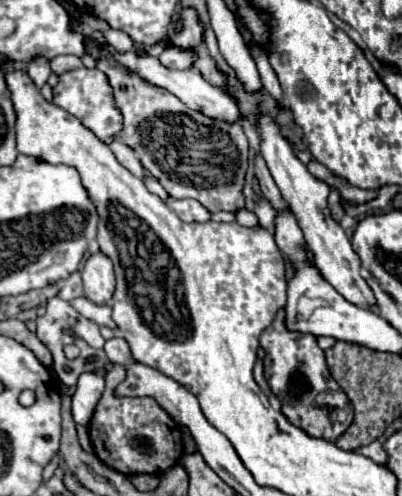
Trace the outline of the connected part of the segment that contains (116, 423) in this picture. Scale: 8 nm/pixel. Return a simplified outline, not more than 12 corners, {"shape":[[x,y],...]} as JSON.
{"shape":[[115,364],[89,422],[97,458],[123,476],[183,456],[177,422],[153,398],[119,398]]}

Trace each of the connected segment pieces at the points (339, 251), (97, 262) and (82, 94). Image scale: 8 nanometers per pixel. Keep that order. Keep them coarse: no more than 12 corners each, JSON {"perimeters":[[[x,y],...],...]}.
{"perimeters":[[[269,116],[261,156],[303,230],[315,268],[345,300],[373,308],[359,256]],[[95,252],[81,272],[85,296],[111,304],[113,262]],[[97,68],[63,72],[53,104],[105,144],[123,128]]]}

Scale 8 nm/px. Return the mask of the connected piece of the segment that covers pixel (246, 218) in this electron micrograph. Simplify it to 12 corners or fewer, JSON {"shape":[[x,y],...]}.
{"shape":[[247,208],[235,212],[241,226],[257,226],[257,216]]}

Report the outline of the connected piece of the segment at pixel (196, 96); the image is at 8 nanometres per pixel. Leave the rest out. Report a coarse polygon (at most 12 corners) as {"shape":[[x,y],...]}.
{"shape":[[117,54],[143,80],[213,120],[239,122],[237,102],[193,68],[167,70],[153,56]]}

